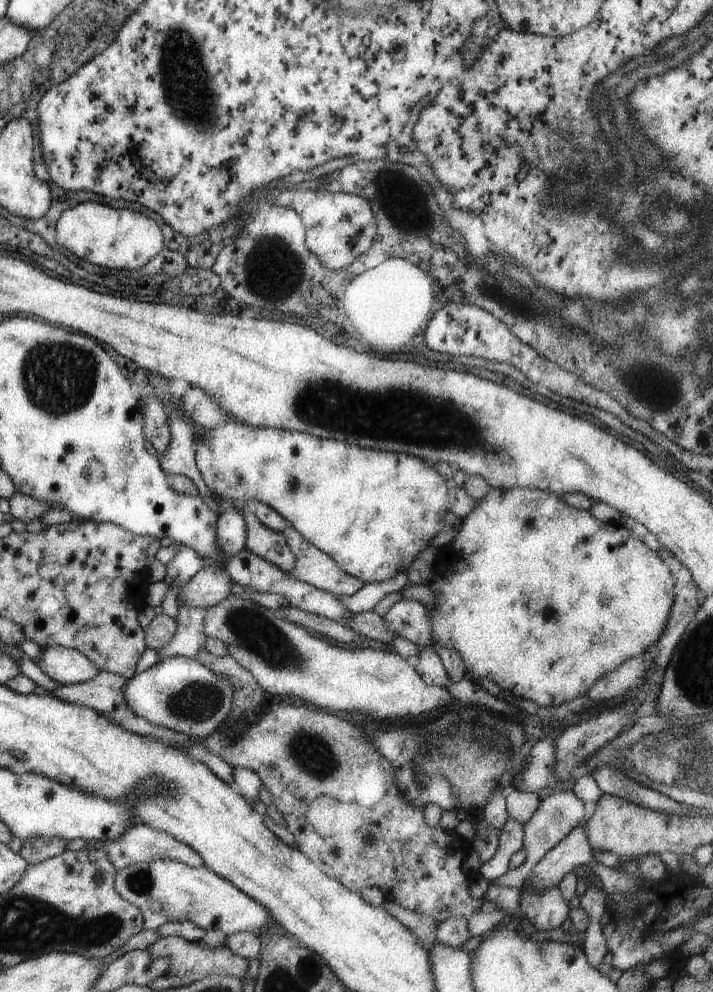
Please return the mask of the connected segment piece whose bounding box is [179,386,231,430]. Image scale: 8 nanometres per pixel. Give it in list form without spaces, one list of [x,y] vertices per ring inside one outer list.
[[[191,386],[181,396],[181,412],[197,426],[214,429],[230,421],[228,414],[204,390]]]

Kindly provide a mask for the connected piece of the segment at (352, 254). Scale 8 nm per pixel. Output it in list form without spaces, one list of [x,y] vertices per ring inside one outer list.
[[[283,190],[275,200],[277,206],[291,206],[299,216],[305,229],[305,242],[309,250],[321,260],[325,268],[343,268],[351,264],[361,252],[365,252],[375,234],[373,212],[367,202],[359,196],[341,194],[341,192],[323,192],[323,190]]]

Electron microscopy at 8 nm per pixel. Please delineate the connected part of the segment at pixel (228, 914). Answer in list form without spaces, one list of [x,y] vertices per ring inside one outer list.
[[[157,859],[146,863],[135,863],[119,869],[114,876],[116,893],[131,904],[134,904],[142,912],[142,921],[145,929],[156,930],[164,922],[187,922],[193,923],[205,933],[210,930],[222,932],[224,935],[241,931],[252,932],[256,937],[262,931],[269,928],[278,930],[273,926],[270,912],[250,896],[235,888],[227,879],[217,876],[205,865],[199,868],[190,867],[171,859]]]

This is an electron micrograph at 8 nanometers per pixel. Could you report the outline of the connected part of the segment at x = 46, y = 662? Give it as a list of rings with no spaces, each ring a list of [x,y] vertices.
[[[60,646],[40,647],[36,665],[43,674],[60,685],[82,683],[99,671],[83,653]]]

